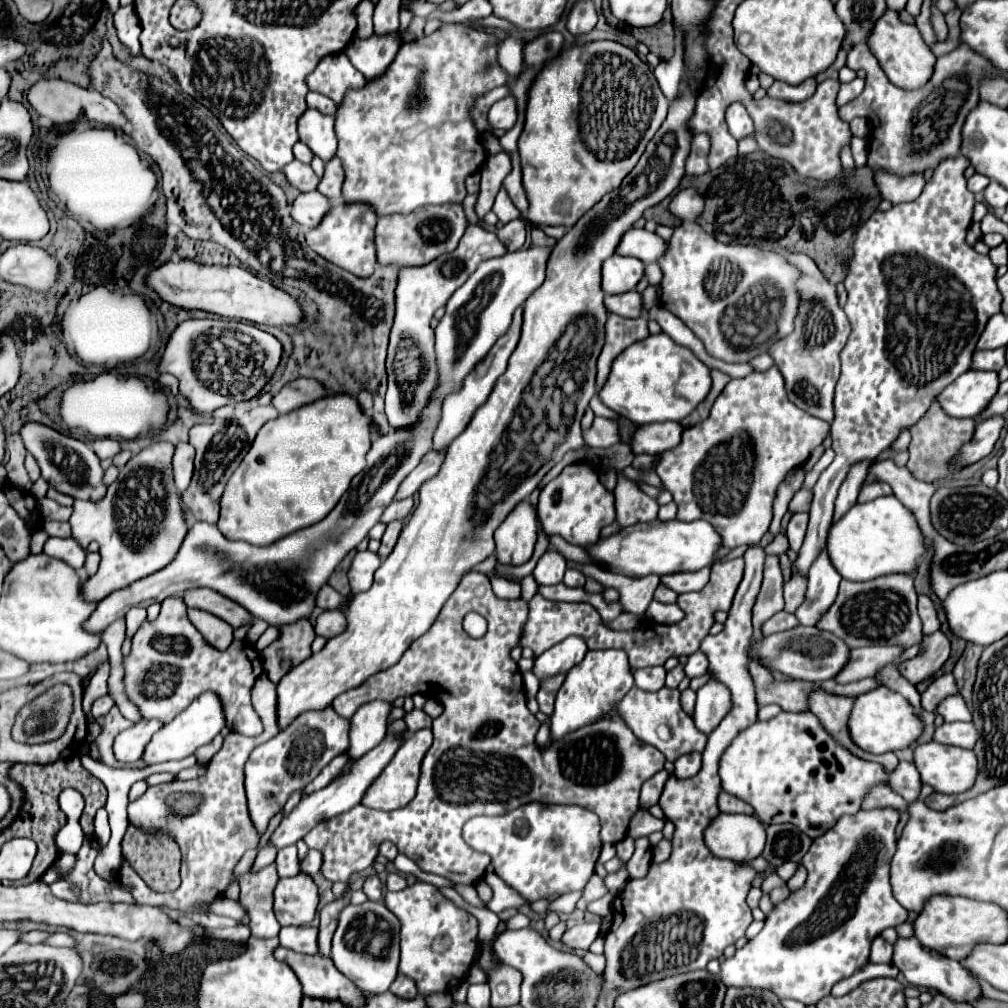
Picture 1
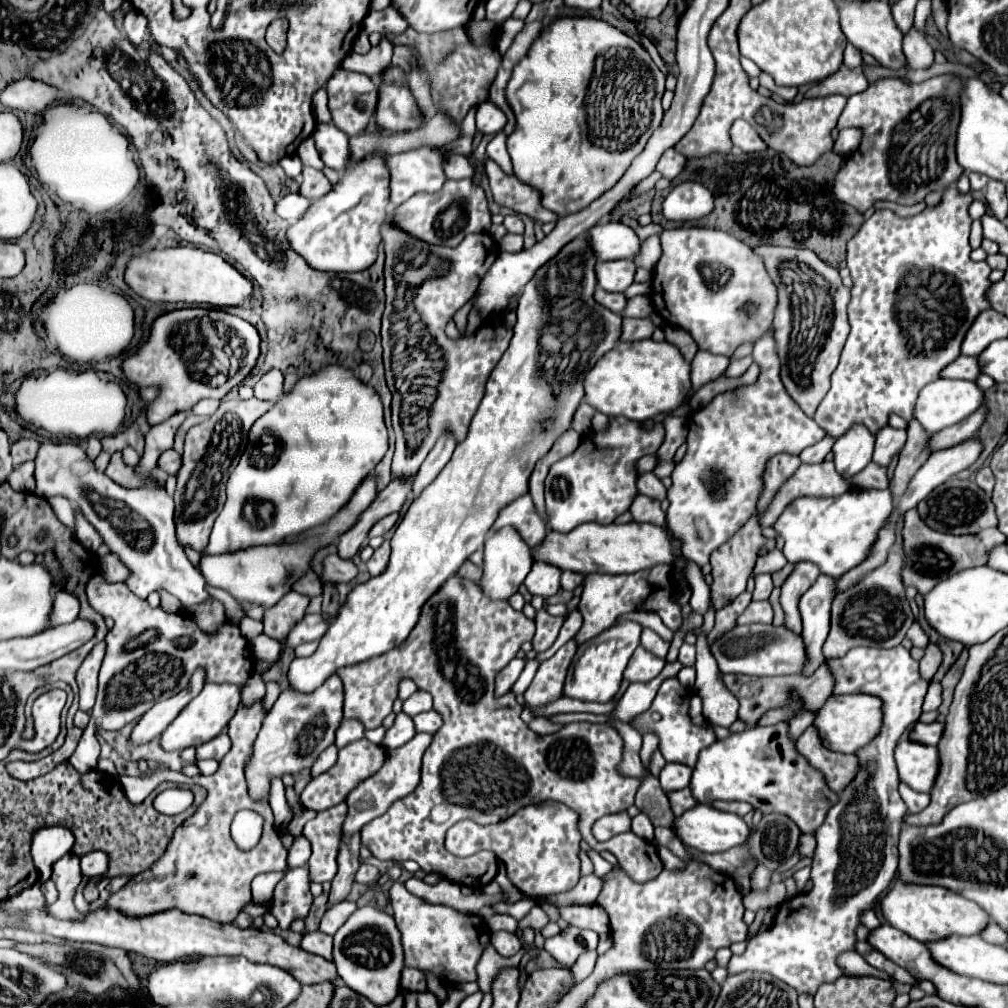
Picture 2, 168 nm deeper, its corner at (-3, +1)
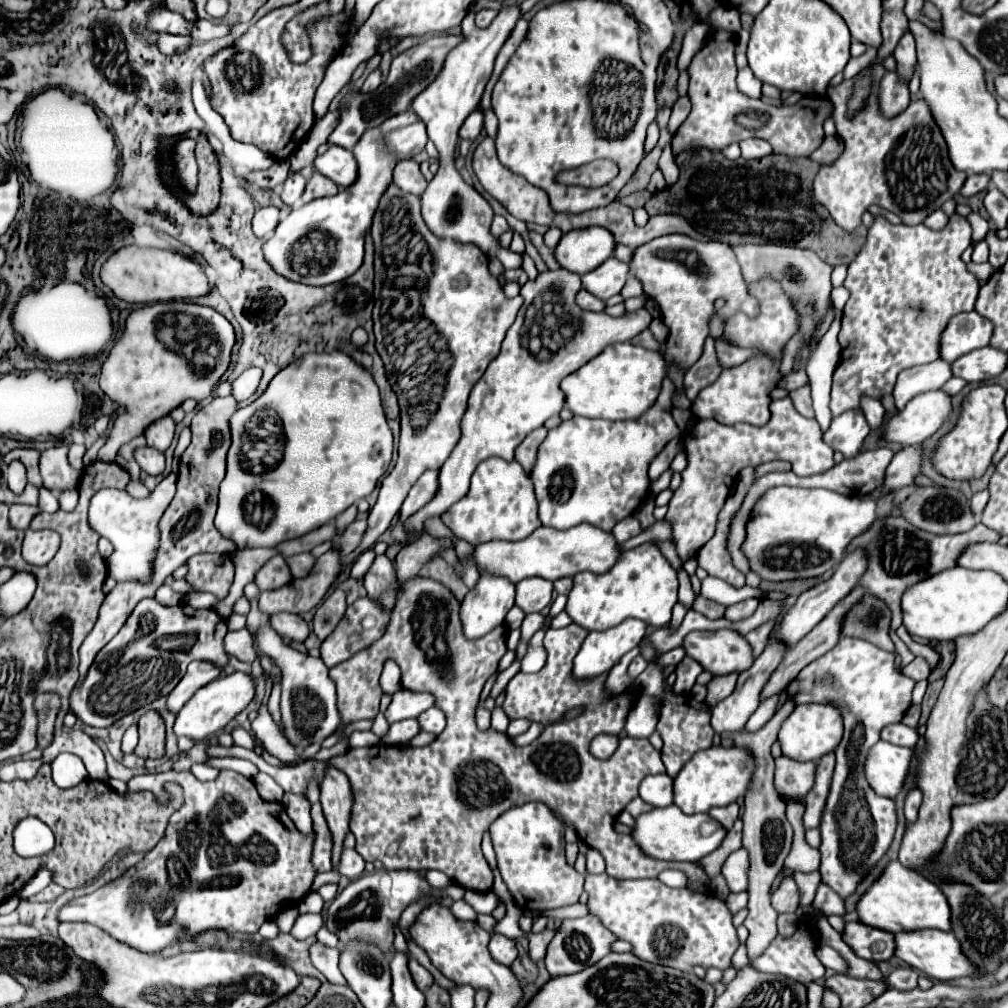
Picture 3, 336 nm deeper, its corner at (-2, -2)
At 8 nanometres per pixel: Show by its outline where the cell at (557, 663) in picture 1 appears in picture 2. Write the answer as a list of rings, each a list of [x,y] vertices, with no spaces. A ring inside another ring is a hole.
[[[657,564],[649,570],[639,570],[635,574],[587,574],[583,580],[583,592],[577,610],[583,616],[583,626],[577,632],[575,640],[583,644],[585,640],[597,636],[599,632],[607,630],[617,622],[619,616],[629,612],[655,612],[667,628],[673,632],[681,626],[681,604],[675,602],[677,586],[673,580],[673,566],[671,564]]]

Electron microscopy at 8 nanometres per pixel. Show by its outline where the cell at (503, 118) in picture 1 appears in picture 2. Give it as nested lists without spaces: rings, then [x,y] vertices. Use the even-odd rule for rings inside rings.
[[[483,102],[475,112],[475,124],[477,124],[477,132],[495,134],[505,126],[505,116],[499,108],[491,106],[491,102]]]

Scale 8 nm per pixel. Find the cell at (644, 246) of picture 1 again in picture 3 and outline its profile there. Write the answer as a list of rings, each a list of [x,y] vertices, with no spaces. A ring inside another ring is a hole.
[[[586,227],[562,235],[554,249],[560,267],[584,275],[614,255],[616,241],[608,229]]]

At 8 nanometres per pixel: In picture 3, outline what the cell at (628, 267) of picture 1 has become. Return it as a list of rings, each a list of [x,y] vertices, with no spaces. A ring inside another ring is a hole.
[[[610,257],[608,261],[604,261],[600,267],[596,267],[594,271],[582,275],[582,285],[596,297],[600,297],[602,301],[610,299],[612,295],[620,293],[626,279],[628,279],[628,263]]]

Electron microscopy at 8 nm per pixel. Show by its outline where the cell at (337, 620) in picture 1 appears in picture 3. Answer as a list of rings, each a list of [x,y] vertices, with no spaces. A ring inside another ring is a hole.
[[[292,613],[272,615],[272,617],[270,617],[270,623],[272,623],[272,629],[274,629],[280,637],[288,637],[288,639],[298,641],[298,643],[304,643],[306,637],[310,635],[308,623],[306,623],[302,617],[292,615]]]

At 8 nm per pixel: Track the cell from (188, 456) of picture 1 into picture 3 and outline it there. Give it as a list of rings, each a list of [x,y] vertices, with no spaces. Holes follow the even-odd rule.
[[[142,447],[142,449],[136,449],[134,453],[138,465],[150,473],[150,475],[162,475],[164,473],[164,455],[152,447]]]

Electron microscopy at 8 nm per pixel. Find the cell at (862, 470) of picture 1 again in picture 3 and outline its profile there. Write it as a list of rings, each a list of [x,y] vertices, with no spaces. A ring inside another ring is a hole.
[[[846,411],[840,417],[832,419],[830,429],[824,433],[824,443],[834,451],[840,451],[844,459],[852,459],[862,453],[864,439],[868,437],[870,427],[862,413]]]

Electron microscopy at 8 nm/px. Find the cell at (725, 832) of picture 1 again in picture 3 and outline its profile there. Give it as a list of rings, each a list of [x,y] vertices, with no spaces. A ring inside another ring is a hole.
[[[676,805],[670,807],[662,807],[662,809],[654,809],[650,813],[644,813],[640,817],[636,817],[634,823],[634,841],[638,843],[638,847],[656,859],[666,859],[666,861],[700,861],[702,857],[706,857],[708,853],[712,853],[714,849],[720,847],[720,843],[726,837],[726,829],[722,829],[722,825],[718,825],[718,821],[714,821],[708,813],[698,813],[698,815],[686,815],[682,813]]]

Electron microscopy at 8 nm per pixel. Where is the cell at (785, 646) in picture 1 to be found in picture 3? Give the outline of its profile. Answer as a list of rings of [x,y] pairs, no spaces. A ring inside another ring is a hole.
[[[720,629],[720,631],[692,631],[684,639],[686,655],[696,659],[706,671],[712,675],[730,675],[730,673],[742,673],[754,665],[756,657],[752,653],[752,645],[742,633],[734,633],[734,629]]]

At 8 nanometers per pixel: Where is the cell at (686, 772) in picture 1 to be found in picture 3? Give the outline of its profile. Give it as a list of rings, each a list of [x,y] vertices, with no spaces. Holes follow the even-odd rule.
[[[658,773],[642,781],[638,795],[654,807],[668,807],[674,803],[672,787],[674,787],[674,779],[668,773]]]

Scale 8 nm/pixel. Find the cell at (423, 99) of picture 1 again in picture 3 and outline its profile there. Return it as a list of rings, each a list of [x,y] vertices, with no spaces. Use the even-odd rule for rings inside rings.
[[[406,159],[394,167],[394,185],[398,185],[398,189],[402,189],[404,193],[420,195],[426,189],[428,181],[420,173],[418,163],[414,159]]]

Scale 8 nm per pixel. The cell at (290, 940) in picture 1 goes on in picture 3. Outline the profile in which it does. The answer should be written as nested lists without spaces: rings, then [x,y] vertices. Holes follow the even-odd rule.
[[[314,943],[310,947],[310,957],[314,967],[330,981],[330,983],[338,983],[338,985],[346,985],[344,975],[338,969],[338,949],[336,947],[326,947],[322,943]]]

